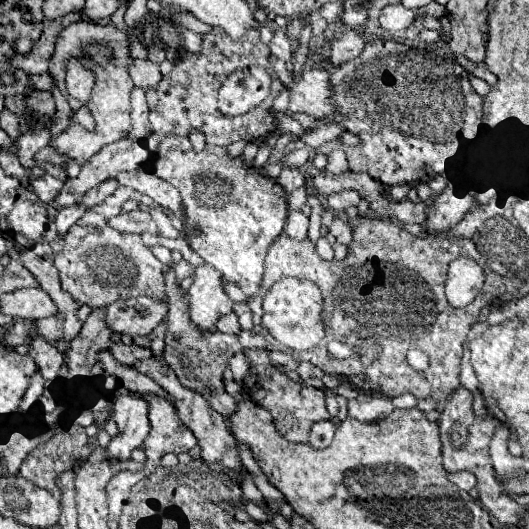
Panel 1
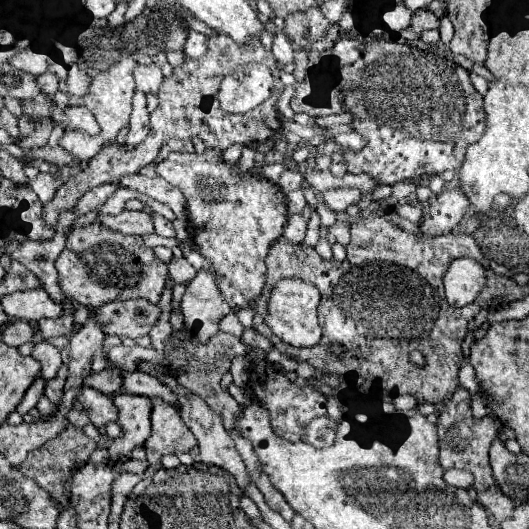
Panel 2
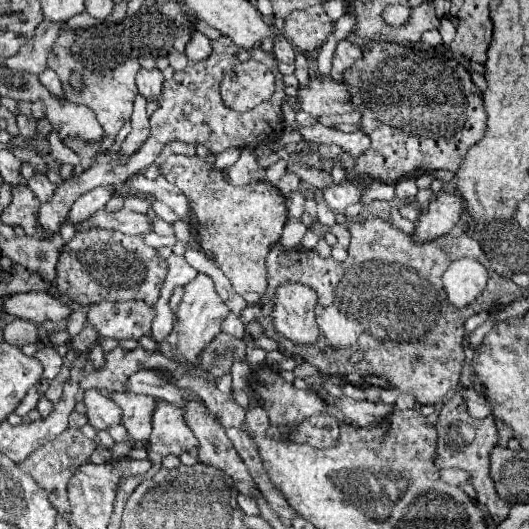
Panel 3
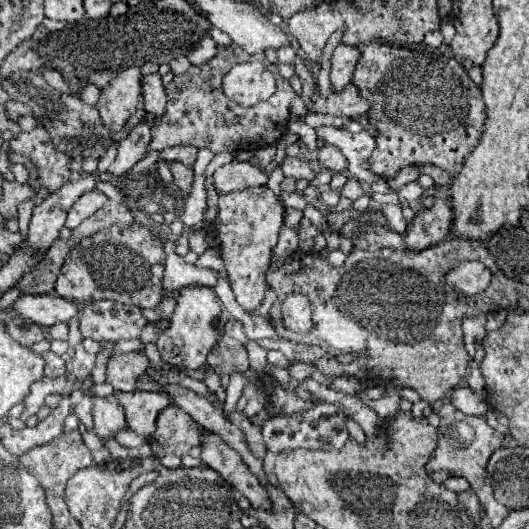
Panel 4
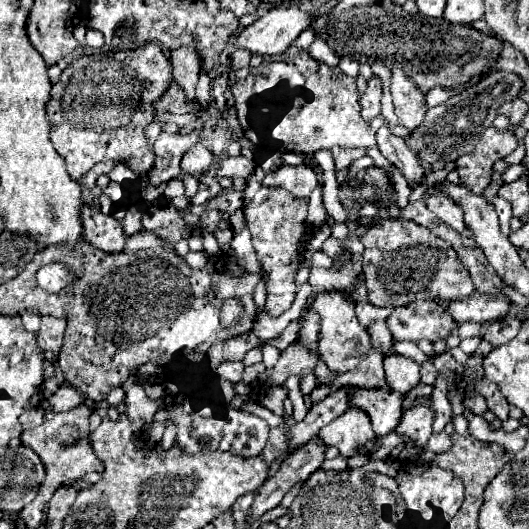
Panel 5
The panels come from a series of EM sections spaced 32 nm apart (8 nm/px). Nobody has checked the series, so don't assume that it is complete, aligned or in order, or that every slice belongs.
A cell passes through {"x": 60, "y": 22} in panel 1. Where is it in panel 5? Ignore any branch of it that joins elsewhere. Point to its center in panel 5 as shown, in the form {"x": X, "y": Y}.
{"x": 513, "y": 61}

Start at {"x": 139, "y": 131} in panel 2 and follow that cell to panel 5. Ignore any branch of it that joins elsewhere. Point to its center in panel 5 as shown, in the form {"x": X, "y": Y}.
{"x": 393, "y": 148}

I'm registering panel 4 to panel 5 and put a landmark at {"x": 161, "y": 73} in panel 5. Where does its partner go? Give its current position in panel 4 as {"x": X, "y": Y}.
{"x": 367, "y": 73}

